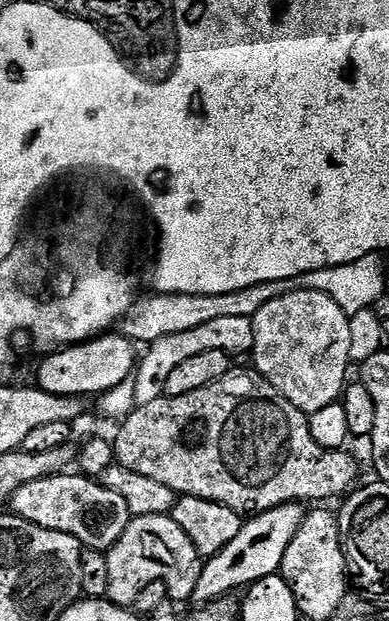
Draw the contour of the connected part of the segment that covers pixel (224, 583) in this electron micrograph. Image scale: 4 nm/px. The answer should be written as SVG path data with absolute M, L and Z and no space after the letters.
M291 503L262 511L248 519L236 538L204 563L202 576L193 597L194 601L199 601L199 604L214 602L235 592L231 590L241 586L250 587L251 584L278 573L284 554L295 538L297 530L302 526L306 513L302 503Z

